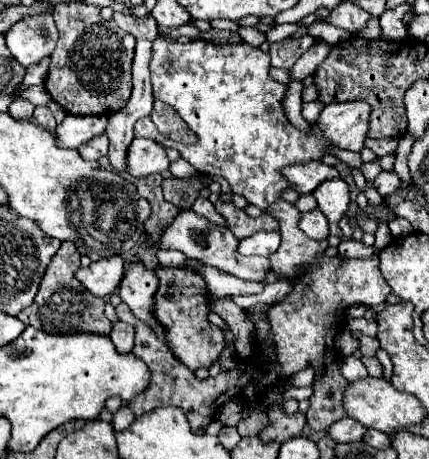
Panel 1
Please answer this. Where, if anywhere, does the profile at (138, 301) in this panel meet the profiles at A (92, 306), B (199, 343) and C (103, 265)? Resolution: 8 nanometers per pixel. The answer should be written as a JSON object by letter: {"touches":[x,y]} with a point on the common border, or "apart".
{"A":"apart","B":{"touches":[153,306]},"C":{"touches":[121,277]}}

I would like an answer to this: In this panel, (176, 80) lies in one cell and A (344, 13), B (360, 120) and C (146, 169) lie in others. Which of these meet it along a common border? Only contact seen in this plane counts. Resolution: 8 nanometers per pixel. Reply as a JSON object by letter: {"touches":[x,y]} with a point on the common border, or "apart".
{"A":"apart","B":{"touches":[323,136]},"C":{"touches":[152,139]}}

